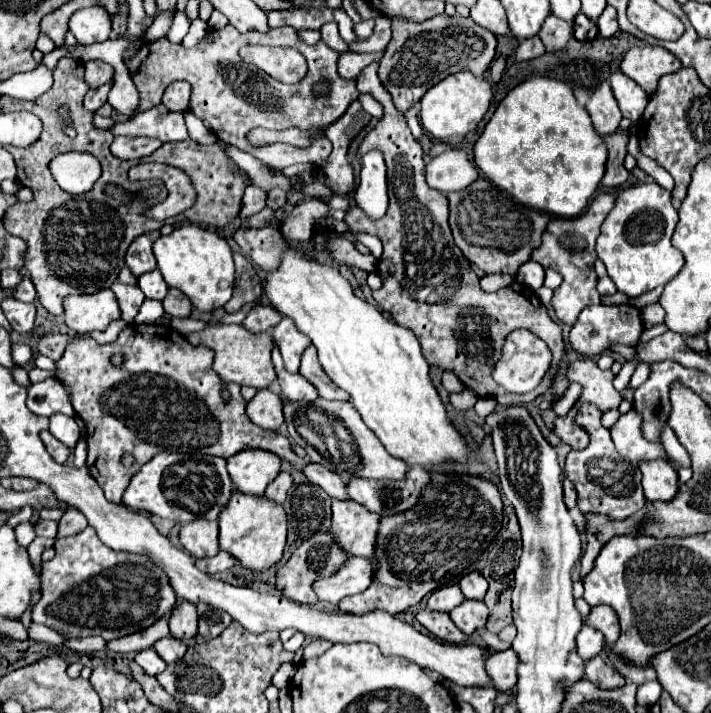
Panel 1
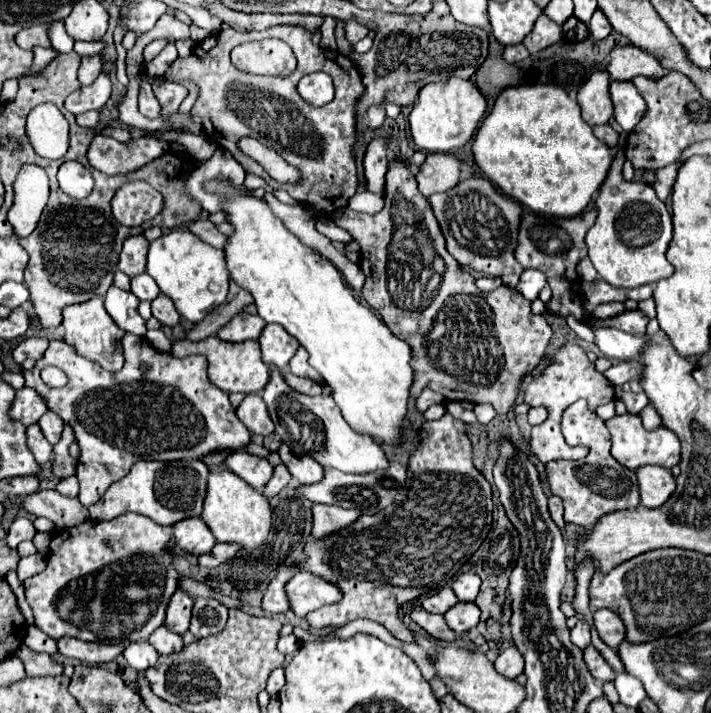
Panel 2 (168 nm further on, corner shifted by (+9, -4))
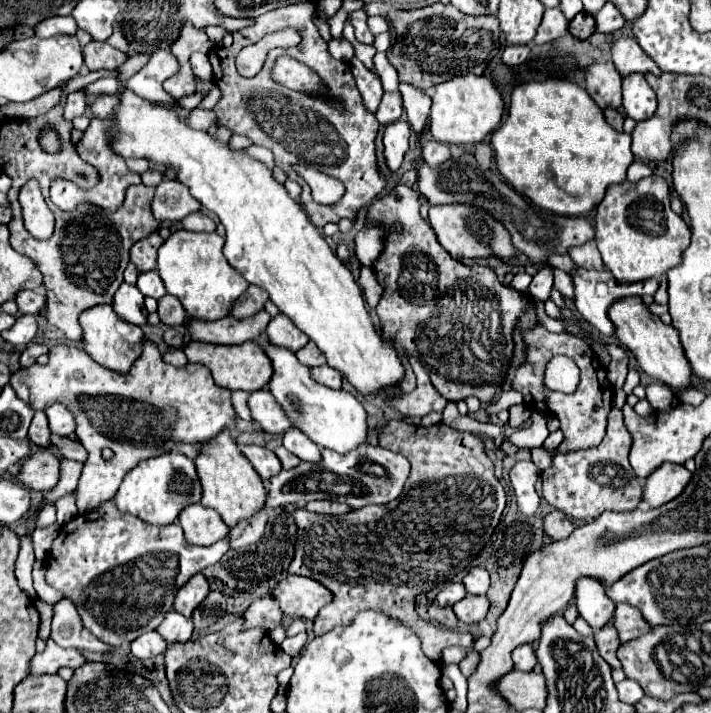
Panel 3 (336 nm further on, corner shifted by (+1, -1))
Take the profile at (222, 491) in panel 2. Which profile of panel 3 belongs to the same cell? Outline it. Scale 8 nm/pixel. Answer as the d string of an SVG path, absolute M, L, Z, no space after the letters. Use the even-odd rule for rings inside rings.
M223 429L209 441L197 443L197 451L199 451L199 457L195 459L195 467L203 487L203 497L201 497L203 507L215 509L229 527L235 527L237 521L247 519L255 515L255 511L263 509L267 489L263 481L257 477L253 465L237 449L233 437L229 435L229 429Z

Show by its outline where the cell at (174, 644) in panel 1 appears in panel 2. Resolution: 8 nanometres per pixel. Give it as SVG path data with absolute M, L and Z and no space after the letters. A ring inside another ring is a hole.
M157 628L151 638L149 638L149 644L161 654L161 656L167 656L167 654L173 654L173 652L181 652L183 648L183 640L179 634L173 634L173 632L167 632L167 628Z

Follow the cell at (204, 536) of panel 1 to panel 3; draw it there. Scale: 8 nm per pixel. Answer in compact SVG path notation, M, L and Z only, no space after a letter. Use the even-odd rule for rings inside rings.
M201 503L183 509L179 515L179 525L185 531L187 541L195 545L213 545L229 533L229 527L221 515L215 509L203 507Z

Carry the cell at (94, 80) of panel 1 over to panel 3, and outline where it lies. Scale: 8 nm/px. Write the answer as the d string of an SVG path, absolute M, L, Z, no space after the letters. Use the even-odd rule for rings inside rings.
M91 41L83 47L85 55L85 65L89 71L99 71L99 69L117 69L127 61L127 57L113 49L107 42Z

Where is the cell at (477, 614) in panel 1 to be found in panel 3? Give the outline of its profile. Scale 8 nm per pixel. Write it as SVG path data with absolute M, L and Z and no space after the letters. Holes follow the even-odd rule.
M465 595L455 607L453 607L455 615L459 617L459 621L463 623L479 623L485 619L487 611L489 611L489 599L485 595Z

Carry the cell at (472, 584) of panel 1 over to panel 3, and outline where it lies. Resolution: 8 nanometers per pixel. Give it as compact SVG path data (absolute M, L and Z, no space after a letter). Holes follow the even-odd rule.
M473 567L465 577L463 583L467 587L467 593L471 595L485 595L489 589L489 573L481 567Z

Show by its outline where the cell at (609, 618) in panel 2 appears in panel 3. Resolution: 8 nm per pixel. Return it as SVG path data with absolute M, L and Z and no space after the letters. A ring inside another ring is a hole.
M617 603L615 609L615 627L619 631L621 643L627 643L631 639L641 637L651 629L651 625L643 619L641 611L629 603Z

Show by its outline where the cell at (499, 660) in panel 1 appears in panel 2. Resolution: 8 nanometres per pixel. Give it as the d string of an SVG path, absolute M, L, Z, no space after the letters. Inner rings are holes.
M505 646L495 658L495 670L505 678L515 678L523 672L523 656L515 646Z

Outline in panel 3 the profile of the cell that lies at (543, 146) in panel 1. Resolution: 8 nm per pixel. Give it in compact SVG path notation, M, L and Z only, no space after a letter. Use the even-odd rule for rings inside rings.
M543 81L521 83L511 93L511 107L507 121L491 133L491 145L495 149L495 161L499 173L507 183L525 195L539 209L555 215L577 217L593 211L605 197L609 185L623 183L627 167L635 161L631 150L631 134L615 131L603 117L603 111L589 93L571 81Z

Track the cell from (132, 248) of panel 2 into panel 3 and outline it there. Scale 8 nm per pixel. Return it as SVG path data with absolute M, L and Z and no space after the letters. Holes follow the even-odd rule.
M151 233L143 241L137 241L131 247L131 261L137 265L139 271L151 271L157 267L157 249L161 247L163 239L159 233Z

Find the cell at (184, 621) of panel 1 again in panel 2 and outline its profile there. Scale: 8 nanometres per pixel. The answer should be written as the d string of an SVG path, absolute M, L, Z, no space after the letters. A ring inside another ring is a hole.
M175 592L171 596L171 602L167 606L167 618L165 618L165 628L175 634L185 634L189 630L189 620L191 620L191 608L193 600L185 592Z

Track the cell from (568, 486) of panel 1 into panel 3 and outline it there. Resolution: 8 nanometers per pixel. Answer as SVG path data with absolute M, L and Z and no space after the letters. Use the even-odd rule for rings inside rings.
M557 509L551 511L549 515L545 515L545 519L543 519L543 535L545 535L547 543L565 539L571 531L573 531L571 521L563 513L559 513Z

